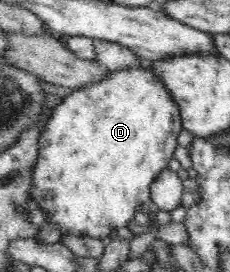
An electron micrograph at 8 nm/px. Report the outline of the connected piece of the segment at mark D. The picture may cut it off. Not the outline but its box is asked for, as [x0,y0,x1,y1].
[30,65,182,240]

